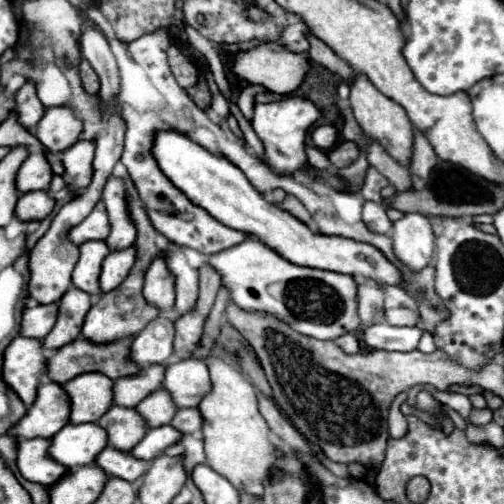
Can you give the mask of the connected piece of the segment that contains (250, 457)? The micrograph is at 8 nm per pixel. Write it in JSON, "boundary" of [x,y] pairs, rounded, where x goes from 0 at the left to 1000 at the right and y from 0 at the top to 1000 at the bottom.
{"boundary":[[[417,708],[413,716],[421,776],[397,796],[393,812],[405,827],[405,891],[409,919],[444,942],[476,978],[492,974],[508,990],[524,982],[524,954],[536,946],[540,919],[556,891],[536,875],[536,847],[512,815],[512,784],[504,764],[464,728],[440,712]]]}

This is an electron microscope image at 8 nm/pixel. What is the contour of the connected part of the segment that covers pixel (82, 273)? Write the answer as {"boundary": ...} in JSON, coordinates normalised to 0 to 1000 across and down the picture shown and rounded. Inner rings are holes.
{"boundary":[[[171,478],[159,486],[159,514],[147,530],[143,542],[143,562],[179,581],[179,585],[198,585],[198,530],[206,510],[214,506],[214,486],[210,478]]]}

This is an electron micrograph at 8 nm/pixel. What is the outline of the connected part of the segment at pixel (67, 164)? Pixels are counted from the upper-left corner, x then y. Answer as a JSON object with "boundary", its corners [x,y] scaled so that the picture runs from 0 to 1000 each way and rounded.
{"boundary":[[[155,280],[123,304],[123,323],[131,335],[127,355],[139,371],[171,371],[183,359],[187,296],[187,280]]]}

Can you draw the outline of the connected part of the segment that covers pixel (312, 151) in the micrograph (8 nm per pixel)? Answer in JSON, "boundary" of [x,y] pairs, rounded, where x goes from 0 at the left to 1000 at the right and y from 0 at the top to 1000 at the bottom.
{"boundary":[[[611,292],[607,304],[611,304],[611,319],[615,319],[615,327],[619,327],[623,335],[647,339],[647,335],[659,331],[659,323],[651,323],[647,300],[639,300],[639,296],[631,296],[631,292]]]}

